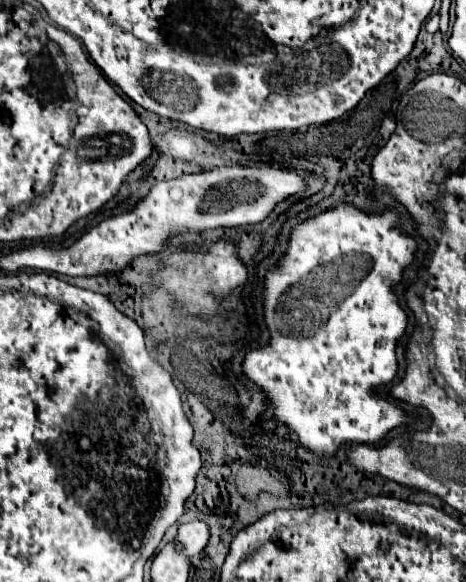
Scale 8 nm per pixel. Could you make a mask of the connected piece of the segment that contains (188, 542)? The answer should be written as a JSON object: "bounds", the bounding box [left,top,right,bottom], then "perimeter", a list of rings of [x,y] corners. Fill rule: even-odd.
{"bounds":[173,521,209,557],"perimeter":[[[191,521],[191,523],[179,525],[177,535],[175,535],[173,541],[177,543],[177,551],[179,551],[179,545],[181,545],[181,551],[187,557],[193,557],[195,553],[203,551],[203,547],[207,545],[209,527],[207,527],[205,521]]]}

